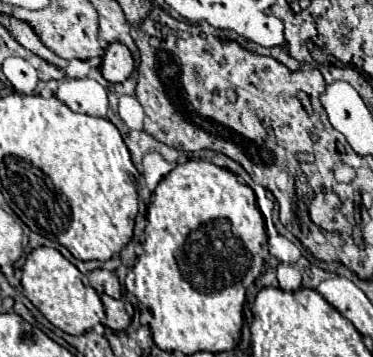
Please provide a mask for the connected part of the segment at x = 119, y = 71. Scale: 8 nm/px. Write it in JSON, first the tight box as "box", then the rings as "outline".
{"box":[102,43,134,83],"outline":[[[110,43],[104,57],[102,57],[102,77],[110,83],[120,83],[130,77],[134,69],[134,59],[130,51],[122,43]]]}

